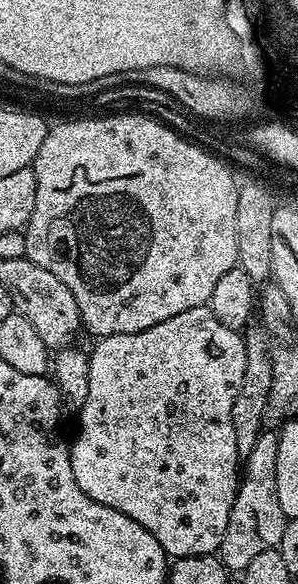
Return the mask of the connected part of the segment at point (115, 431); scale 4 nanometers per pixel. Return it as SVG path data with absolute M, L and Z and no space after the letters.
M202 305L189 311L181 311L181 315L173 315L173 319L165 319L165 323L157 323L145 331L100 337L94 344L95 350L90 350L89 353L89 396L85 399L85 407L77 411L79 430L76 431L75 438L70 438L69 441L73 479L77 479L77 487L81 487L81 491L85 491L89 499L105 503L105 507L113 507L113 511L121 511L121 515L129 515L133 523L141 523L141 527L145 527L145 531L149 531L153 539L161 543L168 558L202 559L210 553L211 556L218 554L221 539L225 539L225 527L229 527L229 511L233 511L233 499L241 480L241 452L234 439L230 411L245 376L244 334L240 330L225 327L225 323L221 323L221 319L213 315L210 307Z

